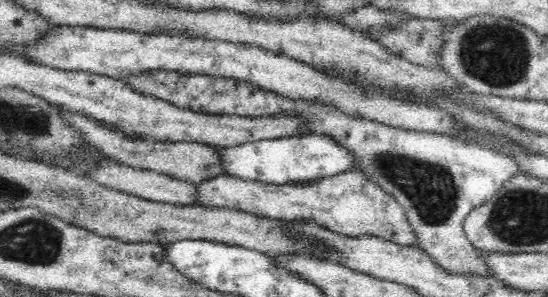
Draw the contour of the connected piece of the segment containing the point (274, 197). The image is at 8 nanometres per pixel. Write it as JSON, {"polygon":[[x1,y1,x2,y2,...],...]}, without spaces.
{"polygon":[[353,169,307,183,284,185,217,175,201,183,196,191,196,203,203,206,235,208,285,223,293,221,293,217,313,217,313,221,321,221,321,225,337,229,337,234,349,233,349,237,355,238,357,233,377,233,377,237,384,238,385,241,403,247,418,247,417,235,409,223,406,211,396,198,377,186,377,183,373,183,360,170]]}

